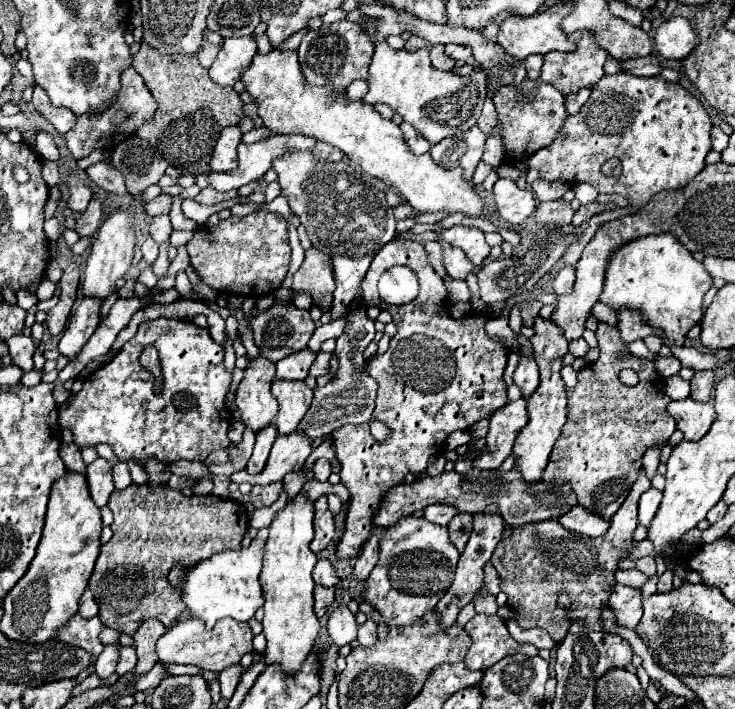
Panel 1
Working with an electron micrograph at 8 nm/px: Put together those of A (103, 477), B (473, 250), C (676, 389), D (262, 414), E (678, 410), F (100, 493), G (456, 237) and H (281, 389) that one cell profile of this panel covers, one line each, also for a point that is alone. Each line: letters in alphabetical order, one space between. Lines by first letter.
A F
B G
C
D
E
H

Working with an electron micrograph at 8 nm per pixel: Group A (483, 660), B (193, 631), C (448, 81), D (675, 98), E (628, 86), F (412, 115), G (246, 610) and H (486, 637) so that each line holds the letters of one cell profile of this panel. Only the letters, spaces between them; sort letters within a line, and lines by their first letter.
A H
B
C F
D E
G

